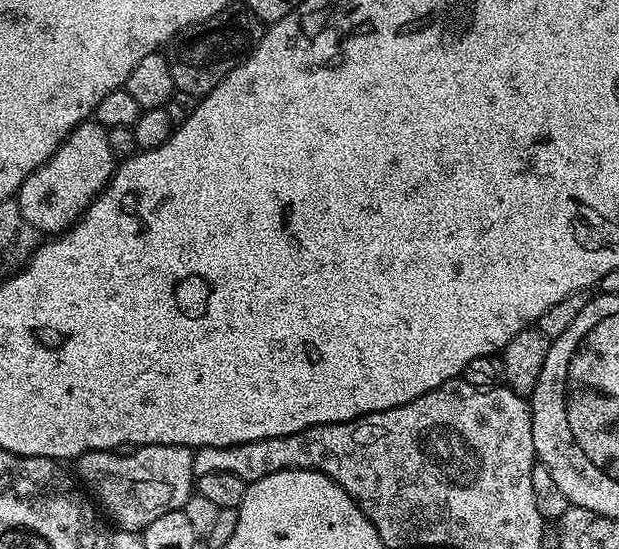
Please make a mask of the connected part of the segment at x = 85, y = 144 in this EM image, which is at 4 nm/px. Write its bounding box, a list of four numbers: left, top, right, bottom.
[19,118,117,234]

